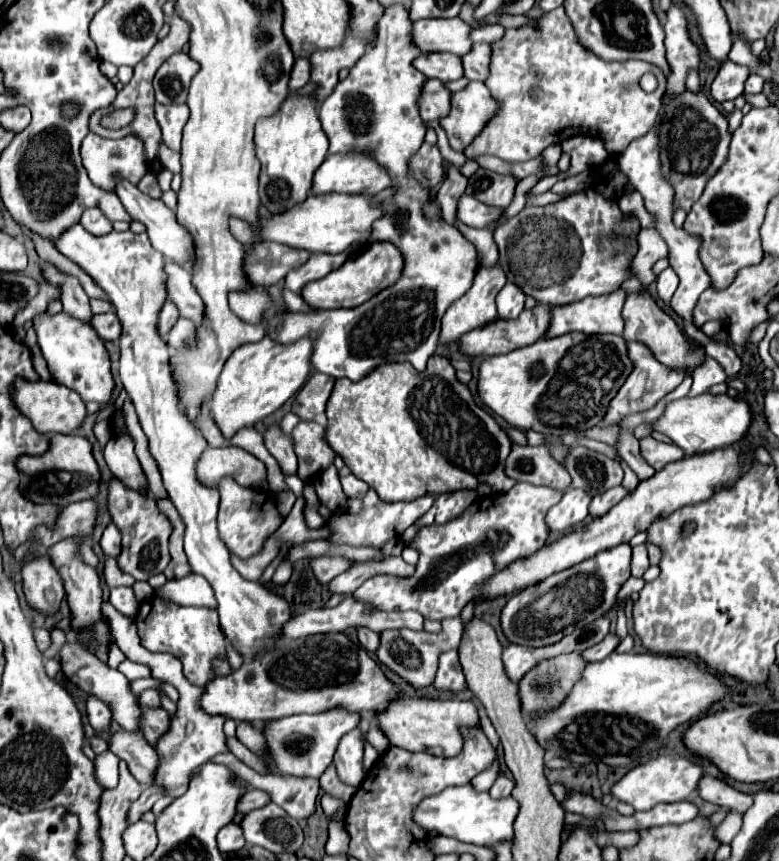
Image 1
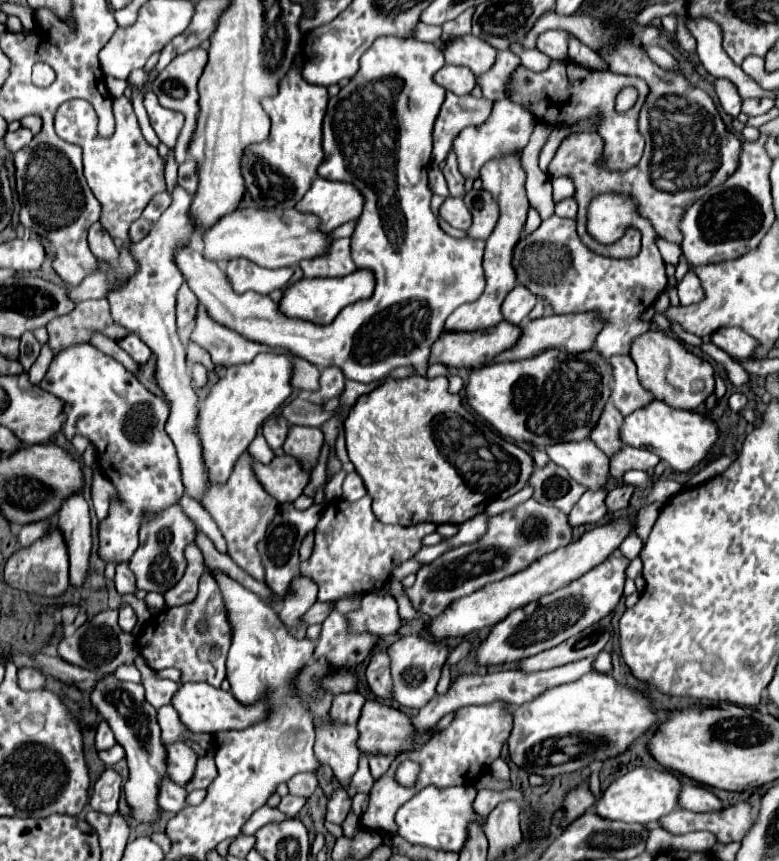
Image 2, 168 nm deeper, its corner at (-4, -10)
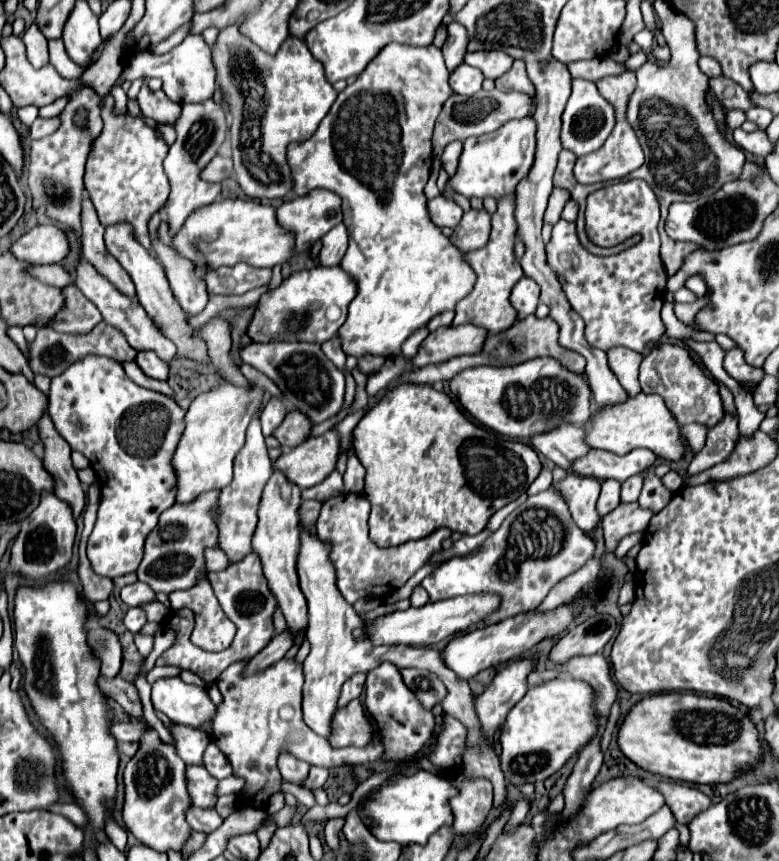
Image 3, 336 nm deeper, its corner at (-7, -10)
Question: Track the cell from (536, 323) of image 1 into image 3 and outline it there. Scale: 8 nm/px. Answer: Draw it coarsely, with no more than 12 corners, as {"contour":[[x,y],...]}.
{"contour":[[474,324],[438,328],[412,364],[424,368],[484,348],[488,332]]}

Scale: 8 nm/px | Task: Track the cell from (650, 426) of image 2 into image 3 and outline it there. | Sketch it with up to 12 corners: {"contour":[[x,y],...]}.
{"contour":[[658,394],[600,410],[586,442],[670,462],[688,450]]}

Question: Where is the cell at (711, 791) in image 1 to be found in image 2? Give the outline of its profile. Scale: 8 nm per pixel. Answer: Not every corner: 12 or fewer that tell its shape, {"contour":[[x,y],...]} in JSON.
{"contour":[[687,784],[679,806],[691,812],[721,808],[721,800],[703,786]]}

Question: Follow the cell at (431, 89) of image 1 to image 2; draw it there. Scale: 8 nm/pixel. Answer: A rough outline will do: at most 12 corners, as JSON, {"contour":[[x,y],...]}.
{"contour":[[447,92],[433,130],[441,164],[467,126],[483,124],[493,100]]}

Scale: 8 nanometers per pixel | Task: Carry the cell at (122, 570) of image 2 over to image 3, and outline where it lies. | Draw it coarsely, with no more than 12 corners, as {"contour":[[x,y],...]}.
{"contour":[[144,582],[122,588],[120,598],[128,606],[154,600],[152,588]]}

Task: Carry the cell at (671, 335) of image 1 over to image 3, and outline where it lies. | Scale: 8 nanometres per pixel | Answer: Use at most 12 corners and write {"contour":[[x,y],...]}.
{"contour":[[680,344],[640,364],[642,392],[660,394],[680,426],[724,416],[718,384]]}

